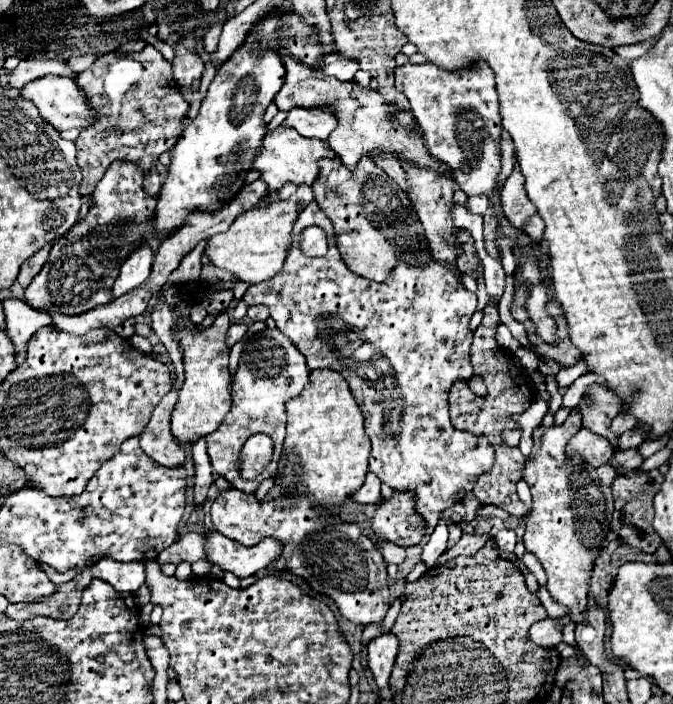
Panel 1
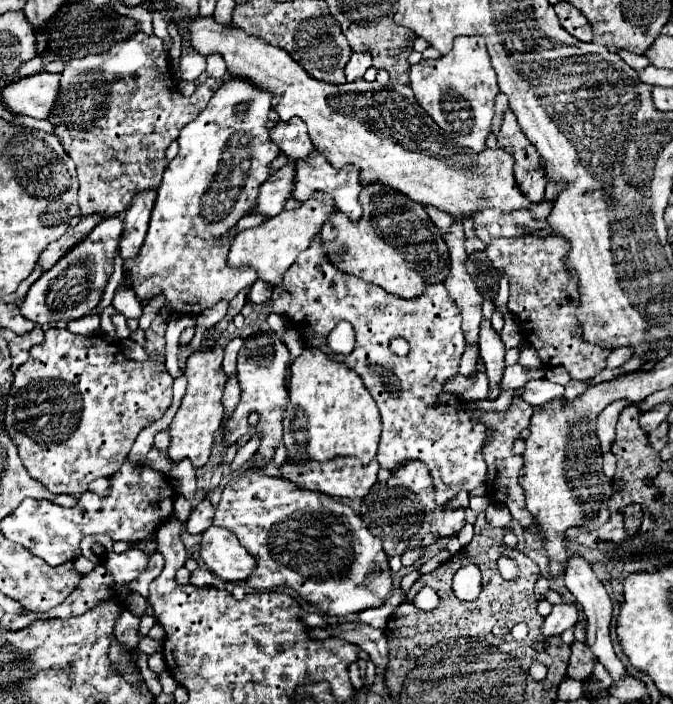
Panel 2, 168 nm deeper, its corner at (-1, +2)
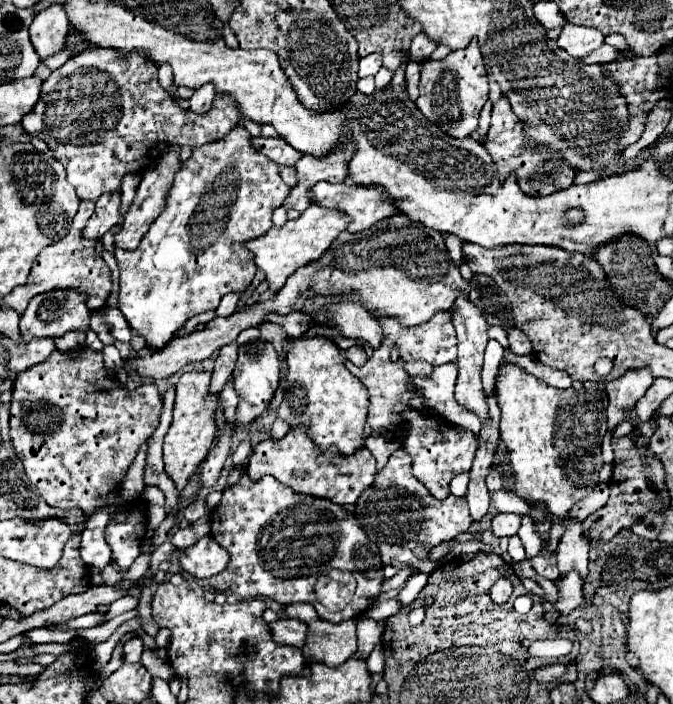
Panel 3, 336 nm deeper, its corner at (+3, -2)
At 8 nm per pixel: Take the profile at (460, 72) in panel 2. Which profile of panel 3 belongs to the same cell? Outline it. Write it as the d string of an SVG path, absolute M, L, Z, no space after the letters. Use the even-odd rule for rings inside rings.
M472 39L468 47L452 51L442 61L424 61L420 77L420 95L416 107L426 115L428 121L438 125L444 133L466 139L478 127L478 115L488 101L488 73L478 49L478 41Z

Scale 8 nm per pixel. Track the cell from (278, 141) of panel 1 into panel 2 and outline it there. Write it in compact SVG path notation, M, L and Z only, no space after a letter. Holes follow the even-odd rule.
M320 153L314 157L298 159L296 161L296 181L294 181L294 199L298 201L308 201L314 193L330 193L336 201L336 207L350 217L350 221L358 221L362 217L362 205L358 201L362 193L362 183L360 183L360 169L356 165L348 165L346 169L334 169L328 159Z

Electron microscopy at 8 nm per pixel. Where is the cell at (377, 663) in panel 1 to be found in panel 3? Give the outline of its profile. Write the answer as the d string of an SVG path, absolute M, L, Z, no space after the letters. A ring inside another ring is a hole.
M278 619L278 621L270 623L270 633L272 633L274 641L278 641L280 645L294 645L294 647L302 649L304 641L306 641L308 625L298 619Z

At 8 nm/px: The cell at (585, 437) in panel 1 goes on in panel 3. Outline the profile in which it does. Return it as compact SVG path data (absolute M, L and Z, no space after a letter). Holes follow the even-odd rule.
M642 369L642 371L630 371L620 379L606 383L606 393L610 399L610 405L606 409L610 431L614 431L622 421L630 419L636 401L644 397L652 381L654 381L652 373L648 369Z

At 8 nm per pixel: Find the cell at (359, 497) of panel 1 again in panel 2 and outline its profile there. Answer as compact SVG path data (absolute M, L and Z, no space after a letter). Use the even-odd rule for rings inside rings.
M334 457L334 461L318 463L318 461L306 461L304 465L292 465L290 459L286 459L280 467L280 475L284 479L290 479L300 489L320 491L332 497L348 497L348 499L362 499L370 491L370 487L376 483L378 473L378 461L372 459L368 465L362 465L362 461L354 457Z

